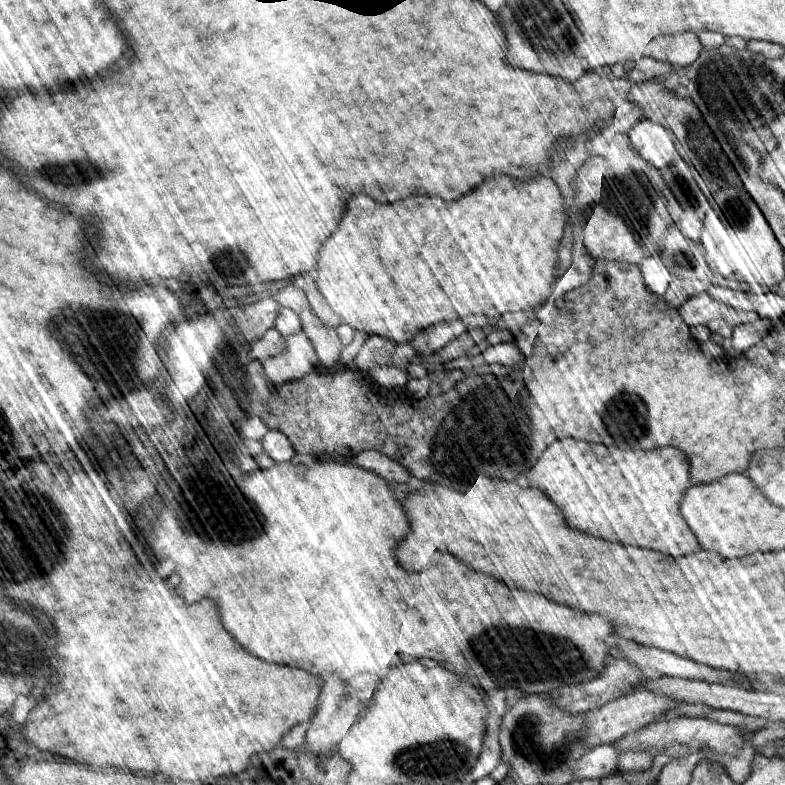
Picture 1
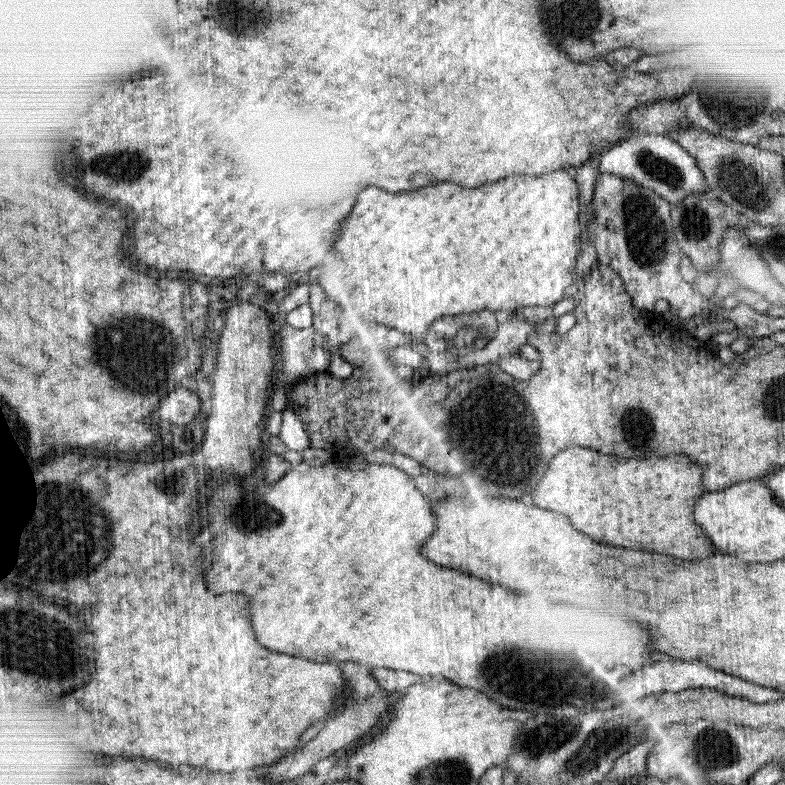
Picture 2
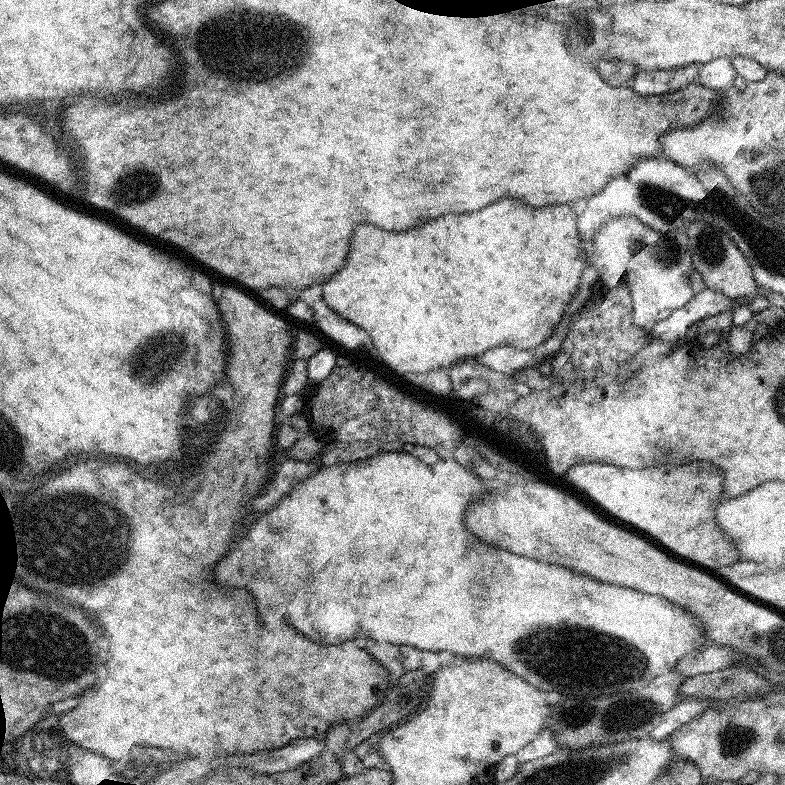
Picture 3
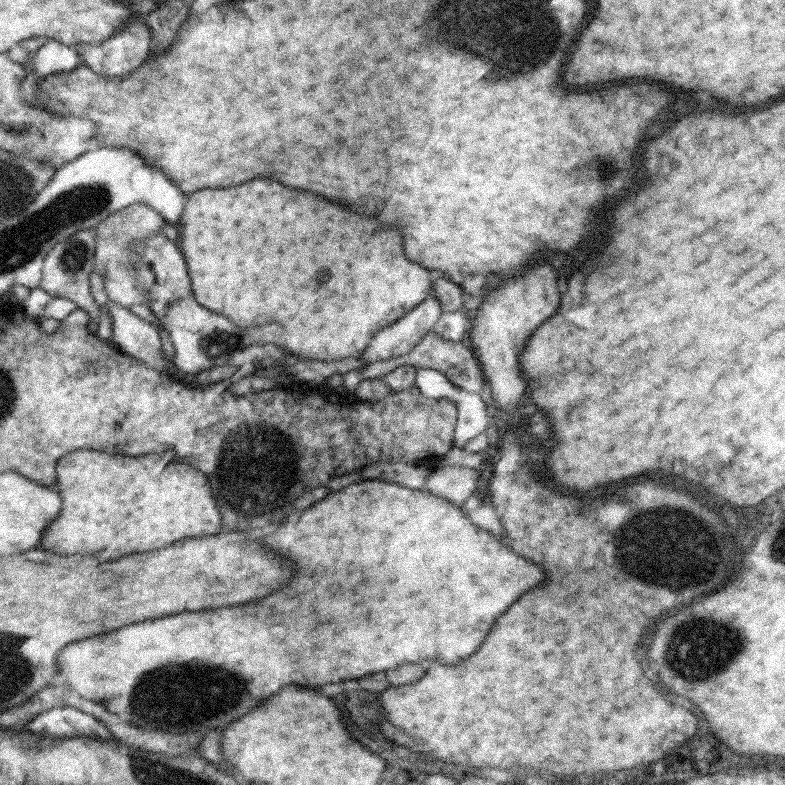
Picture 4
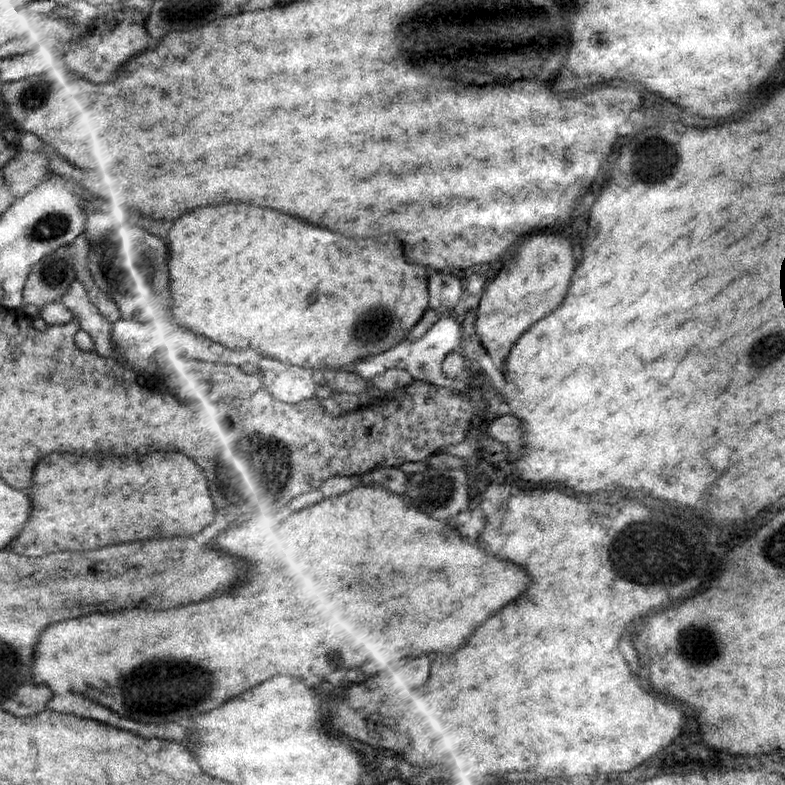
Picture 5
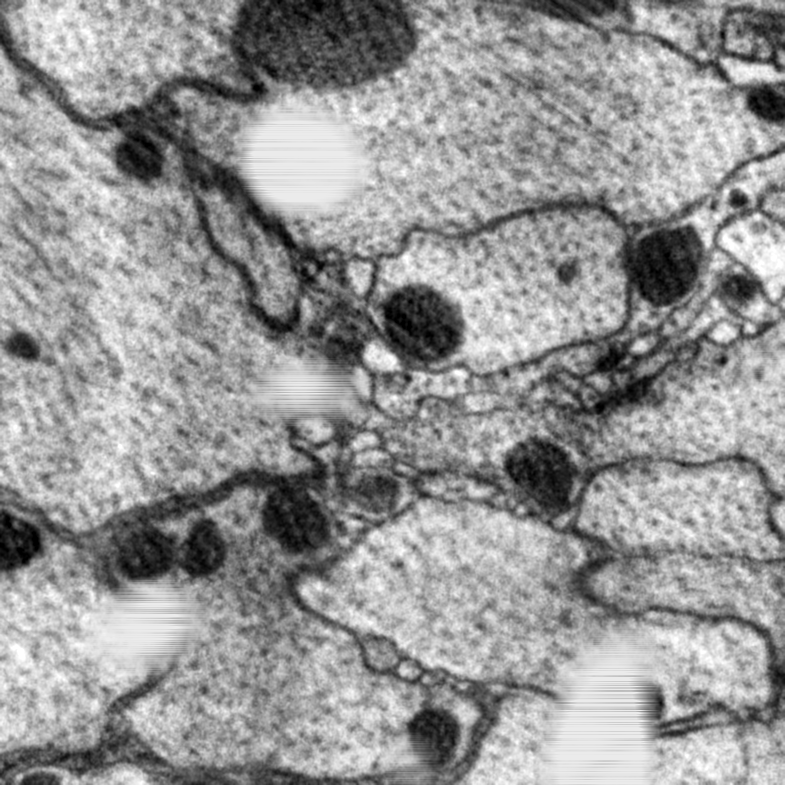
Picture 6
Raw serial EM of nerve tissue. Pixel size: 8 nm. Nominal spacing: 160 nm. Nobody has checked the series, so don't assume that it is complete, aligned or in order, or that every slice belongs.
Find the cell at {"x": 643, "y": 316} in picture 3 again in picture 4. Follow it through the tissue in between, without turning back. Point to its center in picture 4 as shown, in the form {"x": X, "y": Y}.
{"x": 111, "y": 261}

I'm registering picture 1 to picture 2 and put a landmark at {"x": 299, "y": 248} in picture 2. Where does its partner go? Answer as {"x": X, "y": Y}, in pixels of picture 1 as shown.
{"x": 290, "y": 256}

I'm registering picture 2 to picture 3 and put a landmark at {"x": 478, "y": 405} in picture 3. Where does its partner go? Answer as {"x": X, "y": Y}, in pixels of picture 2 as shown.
{"x": 497, "y": 368}

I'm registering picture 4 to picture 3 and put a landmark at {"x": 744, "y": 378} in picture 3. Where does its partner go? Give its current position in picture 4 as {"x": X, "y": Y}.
{"x": 48, "y": 369}

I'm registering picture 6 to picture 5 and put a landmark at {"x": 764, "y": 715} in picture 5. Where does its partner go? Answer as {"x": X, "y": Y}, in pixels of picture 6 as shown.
{"x": 23, "y": 709}

